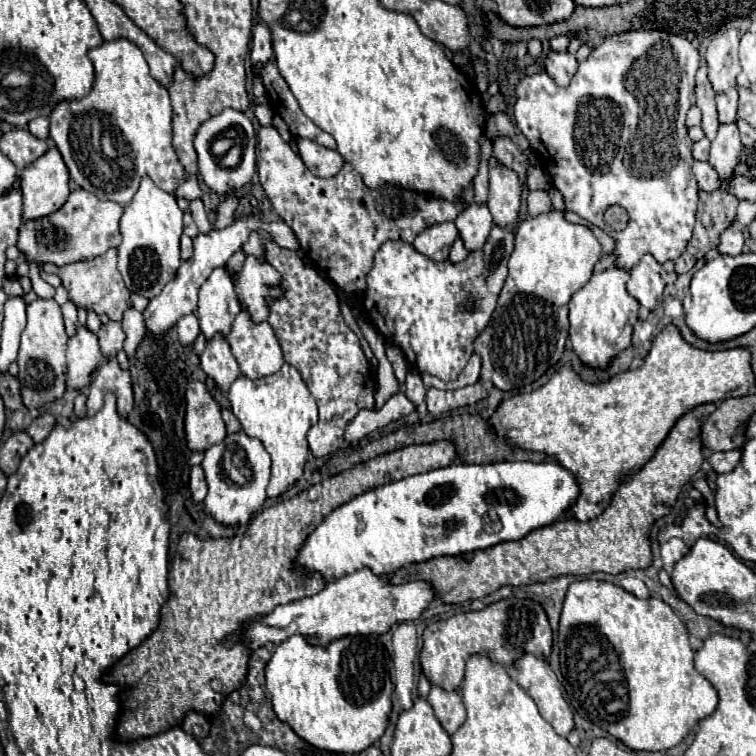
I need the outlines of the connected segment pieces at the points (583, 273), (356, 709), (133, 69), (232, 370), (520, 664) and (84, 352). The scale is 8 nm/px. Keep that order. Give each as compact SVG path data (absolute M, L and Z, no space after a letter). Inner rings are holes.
M552 210L548 214L524 220L516 228L516 246L508 262L508 278L498 296L498 306L488 326L474 340L474 352L482 358L480 382L492 382L498 390L514 392L536 382L550 366L554 366L564 352L568 338L568 302L570 296L580 290L592 276L592 268L602 256L602 246L594 238L592 230L580 224L568 224L562 212Z
M296 634L296 636L290 636L288 640L284 640L282 644L278 644L278 648L274 650L270 662L266 664L266 688L268 688L270 694L272 694L272 706L274 706L276 716L278 716L282 722L288 722L290 728L292 728L298 736L302 736L306 742L314 744L314 746L320 748L320 750L330 750L330 752L362 752L362 750L366 750L368 746L372 746L374 742L378 742L380 736L384 734L386 726L388 726L388 716L390 716L390 710L392 710L390 694L392 694L392 690L394 690L394 684L392 684L392 680L390 680L390 672L388 672L386 662L388 662L386 650L384 650L384 646L378 642L376 636L344 636L344 638L332 640L332 642L326 644L326 646L314 646L314 644L308 642L306 636ZM356 682L358 682L358 700L354 700L354 686L356 686Z
M120 38L114 42L104 42L90 50L90 60L96 68L92 92L78 102L60 102L50 114L50 136L62 152L70 178L82 190L92 192L100 200L118 202L120 206L126 206L132 200L144 176L150 176L152 182L164 192L174 192L184 182L184 168L172 148L172 106L168 90L150 76L144 54L130 40Z
M220 334L206 344L206 350L200 356L200 364L222 392L228 392L230 384L240 376L238 362L232 362L232 352Z
M526 654L520 660L516 660L514 664L506 666L506 672L510 674L512 680L516 680L528 694L530 698L536 702L540 716L556 730L556 734L560 736L568 736L570 730L574 728L574 718L572 718L572 709L570 704L563 696L561 684L558 684L556 674L552 672L550 664L544 658L536 658L534 654Z
M78 326L78 334L68 340L68 388L86 390L100 358L98 338L88 328Z

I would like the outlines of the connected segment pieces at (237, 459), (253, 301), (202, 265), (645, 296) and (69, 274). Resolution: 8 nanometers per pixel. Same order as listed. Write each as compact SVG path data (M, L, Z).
M236 432L226 436L220 444L210 446L204 452L202 470L208 482L208 494L204 498L204 512L224 526L244 526L254 512L264 506L266 486L270 480L270 456L260 440Z
M248 256L244 268L238 274L236 294L240 298L242 308L252 314L254 322L262 322L268 318L268 302L266 298L280 298L280 276L270 264L262 264L260 258Z
M246 216L246 218L238 218L234 220L232 226L224 228L224 230L210 230L210 234L198 234L194 238L194 254L190 260L182 262L178 276L174 280L170 280L170 284L166 284L166 288L162 290L162 294L154 300L150 300L148 308L144 310L144 322L146 322L146 332L152 336L162 336L166 334L182 316L194 314L196 306L198 306L198 290L200 286L206 282L206 278L210 276L210 272L214 268L224 266L230 256L242 248L242 244L248 240L250 232L254 230L262 230L264 222L258 220L256 216Z
M650 254L642 256L642 260L630 270L630 280L628 280L630 296L634 296L644 308L654 310L654 306L662 298L666 275L668 273L654 260L654 256Z
M110 248L108 252L96 256L92 260L82 260L82 262L74 262L74 264L68 264L68 266L62 266L62 268L52 268L52 272L60 274L62 284L68 290L70 300L76 304L76 308L94 310L98 316L106 314L108 308L110 308L110 314L108 314L110 320L120 322L124 310L130 308L132 302L130 302L130 290L124 286L124 282L122 282L122 288L120 288L122 276L117 269L117 260L117 250Z

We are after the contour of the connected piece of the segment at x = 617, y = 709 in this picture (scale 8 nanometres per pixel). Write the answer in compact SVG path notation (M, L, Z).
M576 580L570 584L566 598L564 598L564 608L560 616L560 628L558 628L558 646L560 646L560 666L562 666L562 676L566 680L564 686L568 686L568 698L574 710L594 722L596 726L608 730L616 740L624 742L628 748L634 750L646 750L646 752L656 752L656 750L668 750L676 744L680 744L688 732L706 716L710 716L718 704L718 694L714 686L694 668L694 652L688 642L688 630L682 624L682 620L674 614L674 610L660 598L636 598L634 594L626 592L624 588L612 584L612 582L598 582L598 580Z

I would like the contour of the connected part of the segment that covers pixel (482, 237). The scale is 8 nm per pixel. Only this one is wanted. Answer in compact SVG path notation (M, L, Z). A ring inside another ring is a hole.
M470 204L466 210L462 210L458 214L458 218L454 220L460 238L464 242L464 248L468 252L476 252L484 246L490 228L492 228L492 216L490 210L486 206L478 206L478 204Z

